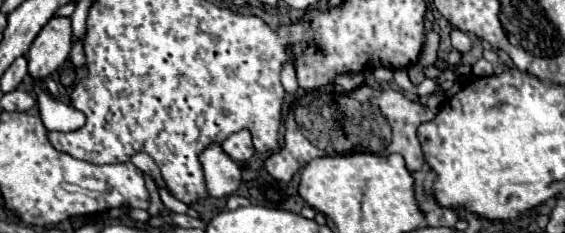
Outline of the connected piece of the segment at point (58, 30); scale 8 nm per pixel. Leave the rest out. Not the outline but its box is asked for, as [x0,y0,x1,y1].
[28,16,72,80]

